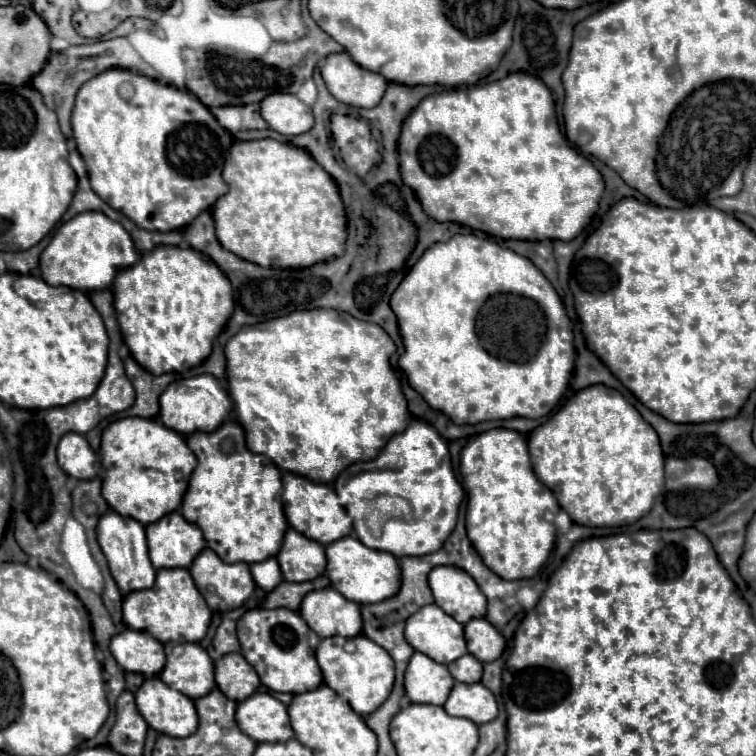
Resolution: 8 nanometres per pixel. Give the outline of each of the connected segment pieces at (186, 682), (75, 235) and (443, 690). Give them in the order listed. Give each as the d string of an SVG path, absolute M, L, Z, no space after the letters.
M166 643L166 665L160 679L190 699L214 689L214 663L198 643Z
M80 213L64 223L50 245L40 255L42 279L52 287L70 287L78 291L98 291L112 285L114 275L126 265L134 265L138 253L126 229L102 213Z
M414 653L404 675L404 691L412 703L444 705L454 685L446 665L440 665L424 653Z

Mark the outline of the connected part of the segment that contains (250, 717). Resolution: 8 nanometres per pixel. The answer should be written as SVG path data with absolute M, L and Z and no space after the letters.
M254 693L236 705L236 723L256 743L284 743L294 737L286 705L270 693Z

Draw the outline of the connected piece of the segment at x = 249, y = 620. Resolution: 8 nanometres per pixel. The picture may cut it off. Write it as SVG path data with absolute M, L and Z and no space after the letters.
M250 609L236 625L244 659L254 667L260 683L276 693L306 693L322 685L322 673L314 659L320 637L292 609Z

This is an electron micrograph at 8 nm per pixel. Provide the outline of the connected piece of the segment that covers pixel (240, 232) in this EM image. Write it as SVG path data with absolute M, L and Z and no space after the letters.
M258 139L258 141L234 141L234 145L228 151L226 157L226 165L222 171L222 179L228 183L228 193L222 195L214 207L212 207L212 217L216 223L216 237L220 241L220 245L232 253L236 253L238 257L252 261L260 267L279 267L280 269L302 269L332 259L332 257L342 257L344 255L344 243L346 243L346 217L344 217L344 205L338 193L338 185L336 181L310 157L310 153L306 153L304 149L298 149L290 143L280 143L274 139Z

